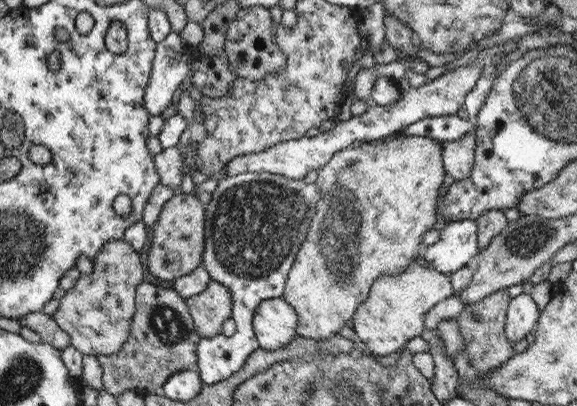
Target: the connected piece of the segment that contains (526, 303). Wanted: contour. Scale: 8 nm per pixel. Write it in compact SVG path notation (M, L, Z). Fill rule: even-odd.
M520 293L512 297L506 309L506 327L504 327L506 339L510 343L516 343L524 339L528 333L534 333L538 317L540 317L540 311L530 295Z

